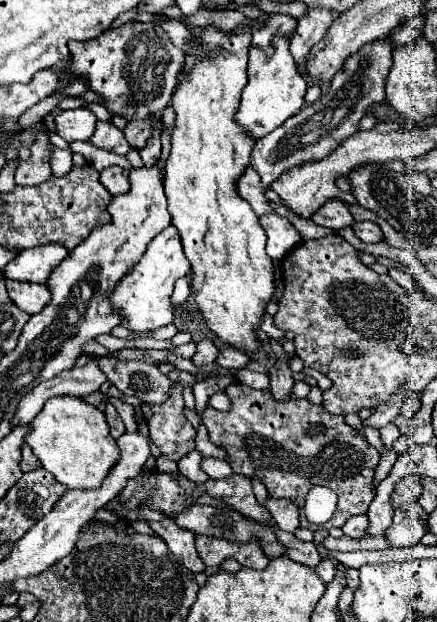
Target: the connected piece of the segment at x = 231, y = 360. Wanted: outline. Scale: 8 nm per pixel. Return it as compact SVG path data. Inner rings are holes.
M226 348L226 350L220 350L218 358L216 358L216 364L224 366L224 368L230 368L230 370L240 370L244 366L248 366L252 362L252 358L240 350L234 350L234 348Z

